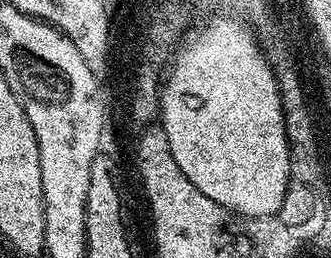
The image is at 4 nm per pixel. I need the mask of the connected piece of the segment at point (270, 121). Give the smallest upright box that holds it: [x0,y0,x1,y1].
[159,17,289,219]

